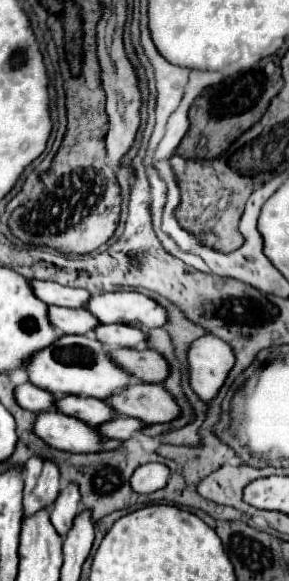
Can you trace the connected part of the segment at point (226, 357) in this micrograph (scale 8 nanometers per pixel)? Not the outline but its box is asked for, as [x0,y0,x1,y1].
[188,333,234,403]

